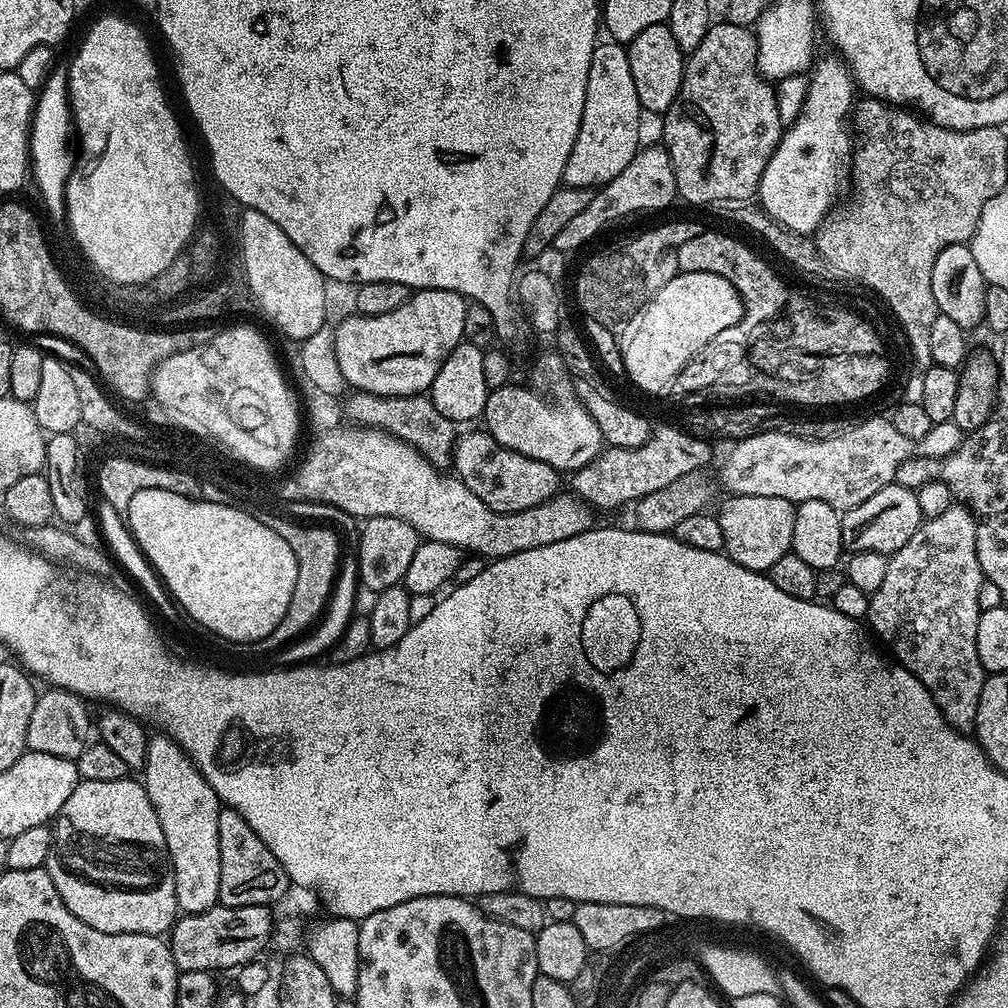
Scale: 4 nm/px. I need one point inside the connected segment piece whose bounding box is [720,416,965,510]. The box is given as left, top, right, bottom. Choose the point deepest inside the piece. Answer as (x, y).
(843, 471)

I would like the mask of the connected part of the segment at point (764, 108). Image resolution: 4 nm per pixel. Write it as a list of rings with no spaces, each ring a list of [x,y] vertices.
[[[727,22],[713,23],[712,28],[702,38],[702,46],[698,46],[687,57],[684,66],[684,81],[678,90],[678,98],[668,108],[664,115],[664,137],[663,147],[667,148],[668,156],[672,159],[674,166],[674,178],[676,179],[676,190],[679,199],[685,200],[688,204],[728,204],[731,200],[735,202],[748,202],[760,191],[760,179],[766,170],[766,164],[774,154],[782,135],[782,125],[778,114],[778,98],[775,87],[764,76],[761,75],[759,66],[756,63],[756,40],[757,33],[751,27],[743,28],[737,24]]]

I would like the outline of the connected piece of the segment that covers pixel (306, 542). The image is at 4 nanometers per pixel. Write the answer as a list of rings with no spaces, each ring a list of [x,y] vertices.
[[[267,514],[263,515],[260,520],[266,526],[270,526],[270,530],[274,530],[274,534],[286,538],[286,546],[290,546],[290,550],[294,550],[294,558],[298,566],[298,578],[294,588],[296,599],[290,600],[291,611],[286,612],[288,624],[284,624],[284,628],[276,628],[276,636],[269,634],[272,640],[281,640],[283,645],[287,645],[289,642],[284,639],[284,636],[290,640],[299,637],[304,632],[302,625],[308,624],[308,620],[312,620],[312,616],[320,616],[324,612],[320,604],[328,605],[341,566],[342,540],[339,535],[336,537],[331,532],[331,530],[333,531],[331,527],[328,529],[318,528],[322,526],[309,526],[304,522],[290,520],[286,515],[274,517]]]

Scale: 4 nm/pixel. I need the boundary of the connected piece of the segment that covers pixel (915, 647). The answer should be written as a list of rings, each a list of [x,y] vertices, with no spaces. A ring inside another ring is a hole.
[[[931,480],[930,482],[923,484],[922,487],[915,489],[915,493],[918,498],[918,504],[922,506],[922,514],[927,519],[921,523],[920,528],[914,534],[914,538],[910,538],[910,542],[906,542],[906,546],[902,546],[902,550],[893,552],[892,555],[888,557],[886,579],[882,581],[882,586],[878,586],[876,592],[871,593],[868,601],[868,615],[866,620],[867,623],[872,623],[873,630],[888,643],[889,649],[887,648],[887,651],[894,657],[895,663],[902,665],[906,670],[910,670],[910,674],[914,674],[914,678],[918,678],[918,682],[922,682],[922,686],[926,686],[926,690],[930,690],[930,694],[934,698],[938,710],[942,710],[946,722],[950,722],[950,726],[954,726],[955,728],[968,730],[976,723],[978,698],[982,698],[982,686],[986,679],[984,667],[978,658],[978,618],[981,613],[980,603],[978,602],[978,590],[982,590],[984,575],[978,566],[976,520],[965,505],[959,502],[954,503],[952,491],[950,490],[950,486],[946,486],[946,482]]]

